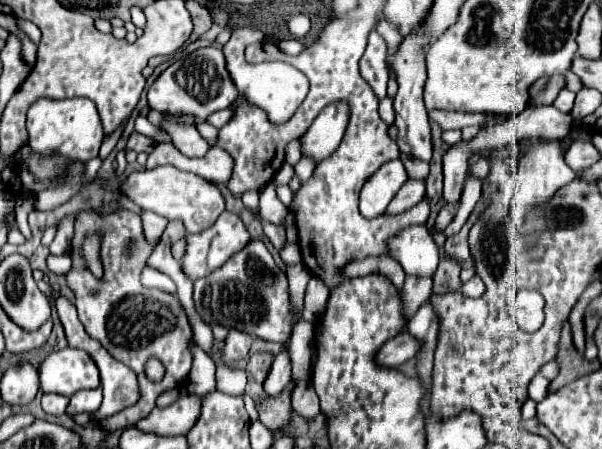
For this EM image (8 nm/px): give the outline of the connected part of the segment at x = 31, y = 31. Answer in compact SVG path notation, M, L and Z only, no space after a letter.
M16 18L17 25L19 25L19 29L27 35L27 37L31 37L31 41L37 45L39 43L39 39L41 39L41 31L31 23L31 21L23 21L23 19Z

